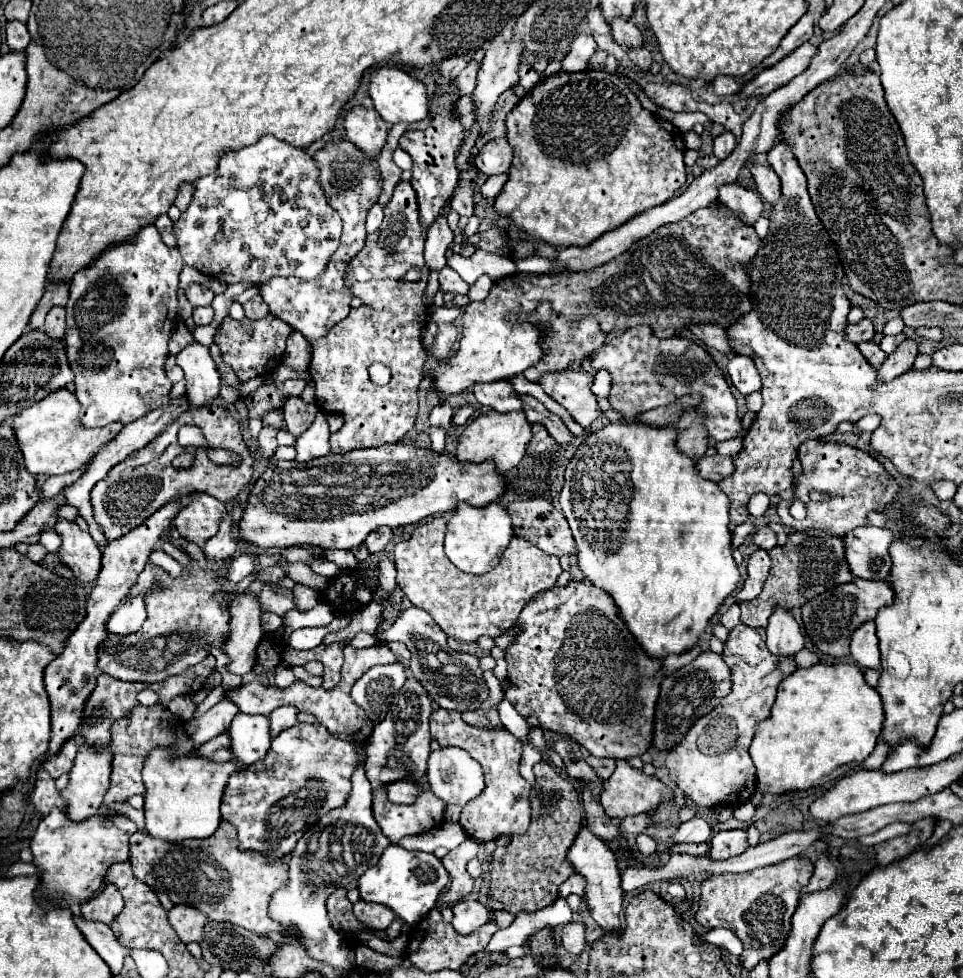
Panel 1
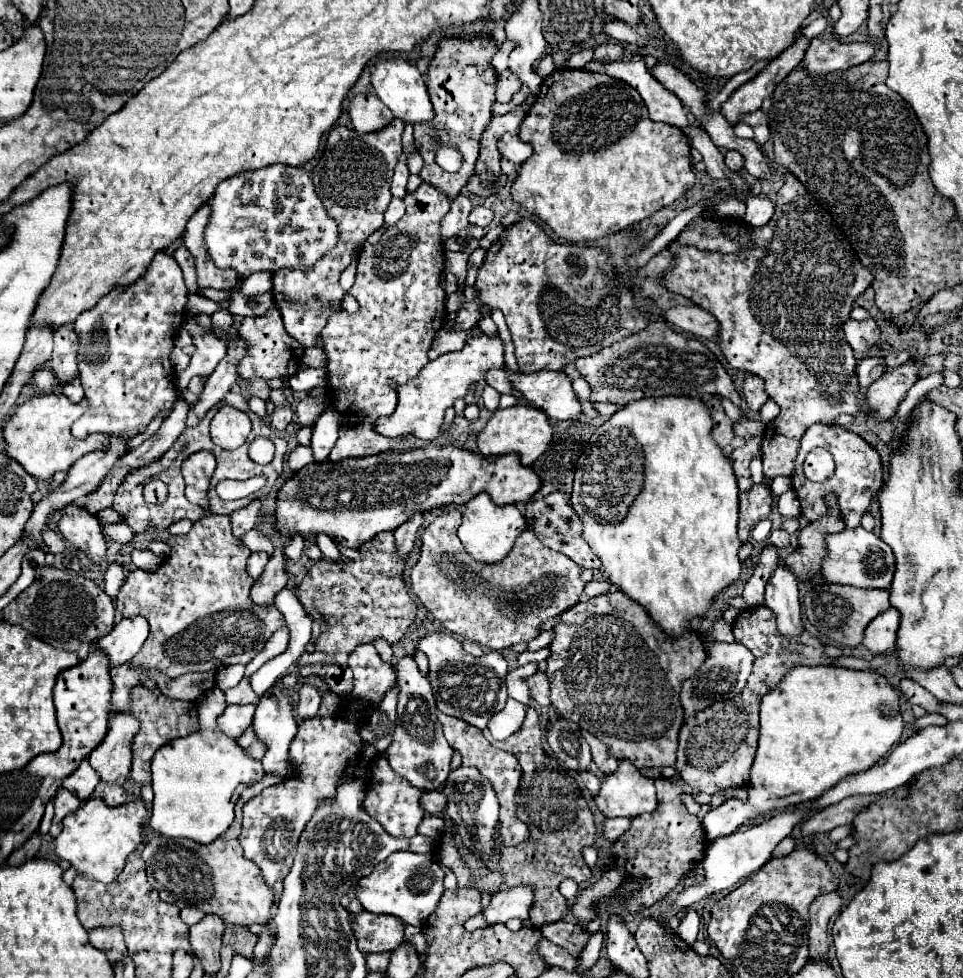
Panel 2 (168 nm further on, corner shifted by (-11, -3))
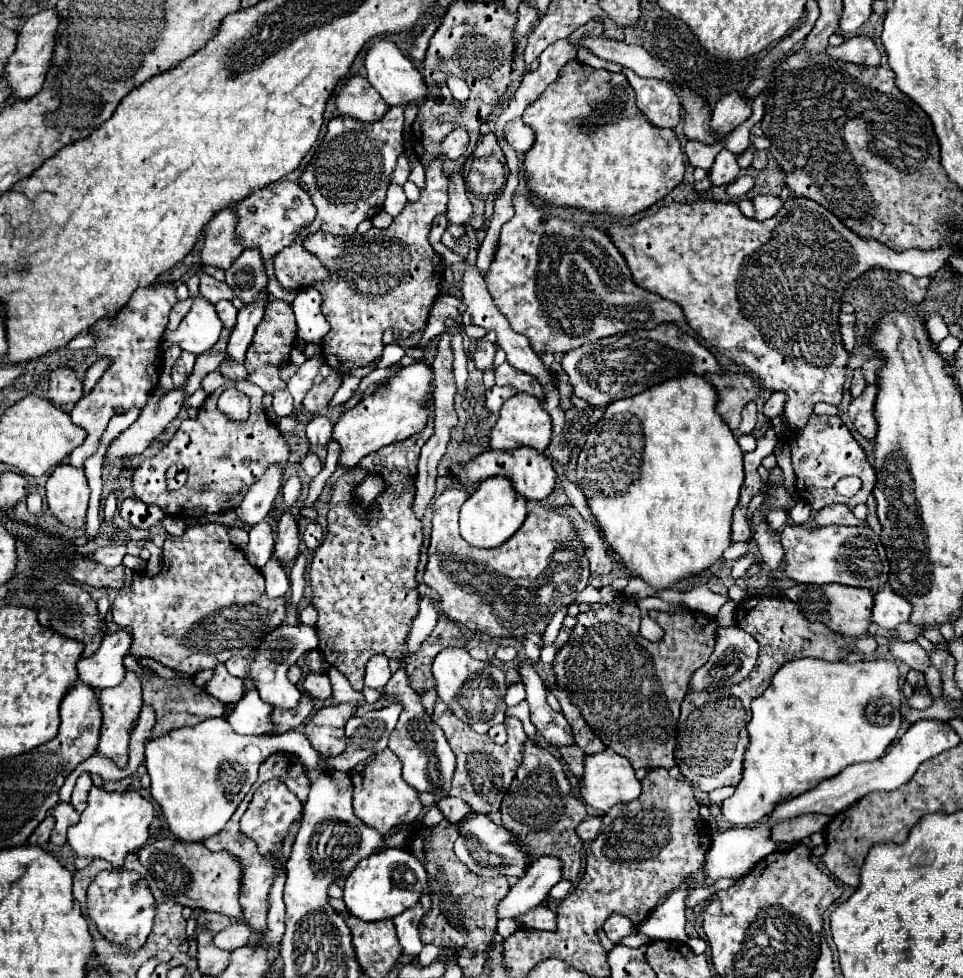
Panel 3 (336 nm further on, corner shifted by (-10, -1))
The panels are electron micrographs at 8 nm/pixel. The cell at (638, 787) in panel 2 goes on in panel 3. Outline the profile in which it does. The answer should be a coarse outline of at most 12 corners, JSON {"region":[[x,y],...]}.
{"region":[[586,755],[580,795],[606,813],[642,795],[626,757]]}

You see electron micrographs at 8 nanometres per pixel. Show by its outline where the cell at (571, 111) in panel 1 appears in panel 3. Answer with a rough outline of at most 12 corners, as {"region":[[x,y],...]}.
{"region":[[576,59],[526,107],[528,189],[628,219],[684,179],[622,73]]}

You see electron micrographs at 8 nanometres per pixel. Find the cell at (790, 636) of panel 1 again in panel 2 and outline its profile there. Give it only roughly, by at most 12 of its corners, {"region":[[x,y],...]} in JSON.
{"region":[[779,561],[765,587],[781,635],[803,631],[797,577]]}

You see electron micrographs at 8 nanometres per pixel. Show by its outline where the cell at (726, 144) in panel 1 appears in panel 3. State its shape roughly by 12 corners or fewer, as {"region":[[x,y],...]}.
{"region":[[728,149],[716,155],[708,171],[714,185],[728,185],[740,167]]}

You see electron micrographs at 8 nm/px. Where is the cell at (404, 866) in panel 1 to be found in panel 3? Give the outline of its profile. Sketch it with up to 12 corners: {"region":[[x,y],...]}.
{"region":[[384,849],[356,865],[344,903],[392,919],[428,891],[422,861]]}

